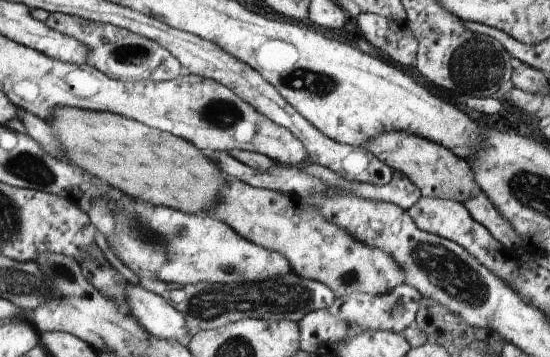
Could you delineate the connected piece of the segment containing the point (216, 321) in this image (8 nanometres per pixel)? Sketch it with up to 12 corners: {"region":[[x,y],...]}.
{"region":[[290,272],[186,284],[190,339],[248,318],[298,324],[336,298]]}

